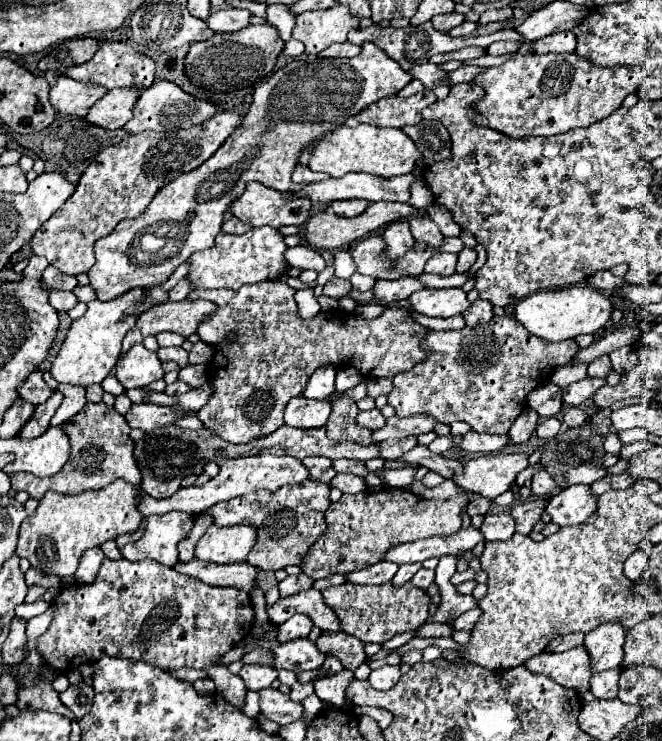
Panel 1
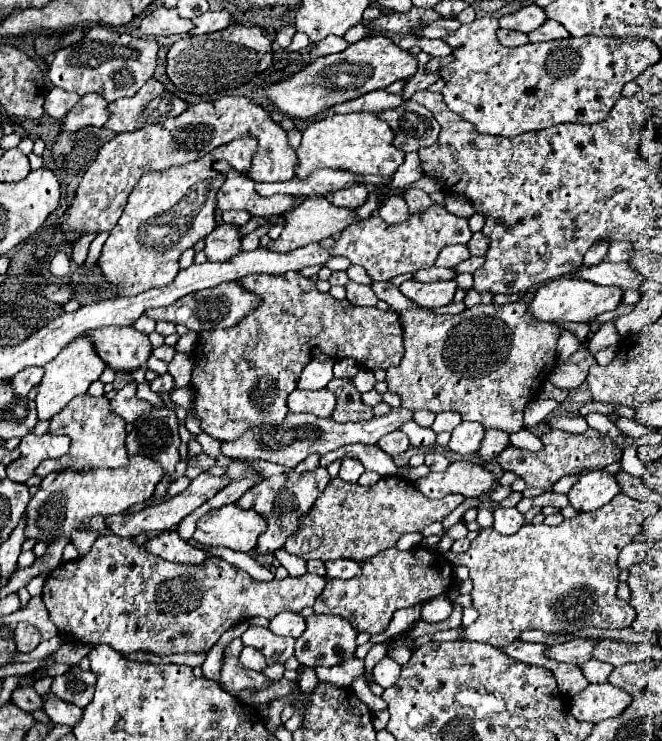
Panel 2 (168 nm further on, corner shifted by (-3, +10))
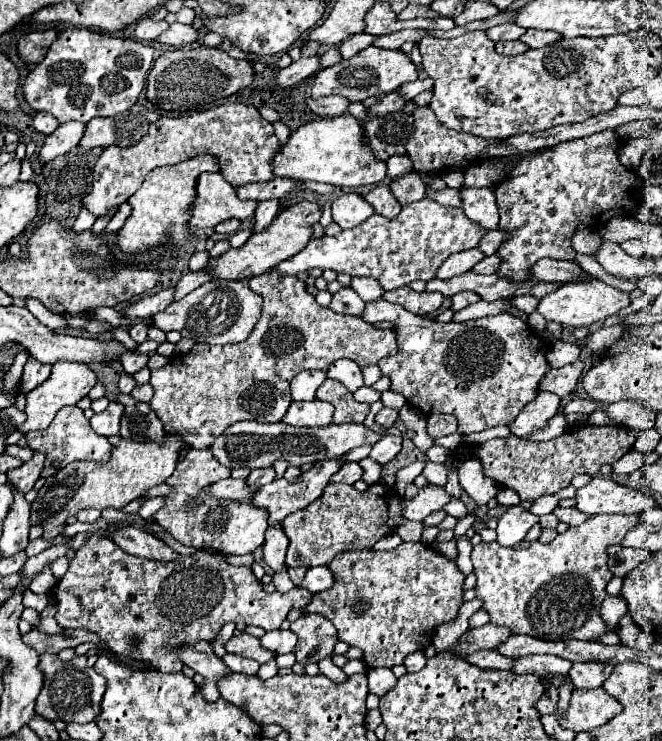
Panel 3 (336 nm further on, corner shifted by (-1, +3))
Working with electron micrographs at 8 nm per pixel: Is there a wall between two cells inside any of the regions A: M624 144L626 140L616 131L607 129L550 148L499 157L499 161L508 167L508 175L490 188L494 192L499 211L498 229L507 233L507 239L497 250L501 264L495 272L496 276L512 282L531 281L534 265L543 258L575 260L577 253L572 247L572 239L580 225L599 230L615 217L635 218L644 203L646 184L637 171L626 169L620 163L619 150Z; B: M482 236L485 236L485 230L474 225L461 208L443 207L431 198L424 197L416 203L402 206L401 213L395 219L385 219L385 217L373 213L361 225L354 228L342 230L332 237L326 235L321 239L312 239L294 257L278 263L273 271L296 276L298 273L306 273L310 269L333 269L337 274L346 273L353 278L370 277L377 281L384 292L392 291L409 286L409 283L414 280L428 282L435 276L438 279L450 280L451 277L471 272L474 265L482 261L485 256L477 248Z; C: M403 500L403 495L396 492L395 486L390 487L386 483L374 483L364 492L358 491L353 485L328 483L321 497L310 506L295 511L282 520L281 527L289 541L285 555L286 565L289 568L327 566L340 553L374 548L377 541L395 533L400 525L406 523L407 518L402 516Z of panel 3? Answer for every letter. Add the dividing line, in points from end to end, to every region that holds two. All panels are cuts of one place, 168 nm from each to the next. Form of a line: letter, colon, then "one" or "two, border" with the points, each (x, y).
A: one
B: two, border (476, 248), (472, 247), (452, 252), (437, 267), (435, 275)
C: one

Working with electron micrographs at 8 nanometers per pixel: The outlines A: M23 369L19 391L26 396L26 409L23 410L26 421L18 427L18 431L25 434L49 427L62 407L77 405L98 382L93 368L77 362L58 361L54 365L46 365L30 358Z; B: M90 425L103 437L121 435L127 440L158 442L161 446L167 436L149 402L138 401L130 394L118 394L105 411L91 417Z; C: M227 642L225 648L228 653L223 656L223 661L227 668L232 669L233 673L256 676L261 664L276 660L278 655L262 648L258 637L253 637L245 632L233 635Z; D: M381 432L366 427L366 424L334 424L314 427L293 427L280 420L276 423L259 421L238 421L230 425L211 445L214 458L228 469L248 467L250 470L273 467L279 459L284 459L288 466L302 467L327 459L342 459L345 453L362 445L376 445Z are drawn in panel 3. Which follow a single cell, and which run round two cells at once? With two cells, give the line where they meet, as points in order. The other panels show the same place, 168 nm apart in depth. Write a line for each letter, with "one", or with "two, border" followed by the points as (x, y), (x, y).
A: two, border (51, 365), (50, 372), (43, 383), (38, 384), (25, 394)
B: two, border (115, 401), (117, 400), (124, 408), (119, 434)
C: two, border (228, 653), (232, 652), (248, 656), (260, 664)
D: one

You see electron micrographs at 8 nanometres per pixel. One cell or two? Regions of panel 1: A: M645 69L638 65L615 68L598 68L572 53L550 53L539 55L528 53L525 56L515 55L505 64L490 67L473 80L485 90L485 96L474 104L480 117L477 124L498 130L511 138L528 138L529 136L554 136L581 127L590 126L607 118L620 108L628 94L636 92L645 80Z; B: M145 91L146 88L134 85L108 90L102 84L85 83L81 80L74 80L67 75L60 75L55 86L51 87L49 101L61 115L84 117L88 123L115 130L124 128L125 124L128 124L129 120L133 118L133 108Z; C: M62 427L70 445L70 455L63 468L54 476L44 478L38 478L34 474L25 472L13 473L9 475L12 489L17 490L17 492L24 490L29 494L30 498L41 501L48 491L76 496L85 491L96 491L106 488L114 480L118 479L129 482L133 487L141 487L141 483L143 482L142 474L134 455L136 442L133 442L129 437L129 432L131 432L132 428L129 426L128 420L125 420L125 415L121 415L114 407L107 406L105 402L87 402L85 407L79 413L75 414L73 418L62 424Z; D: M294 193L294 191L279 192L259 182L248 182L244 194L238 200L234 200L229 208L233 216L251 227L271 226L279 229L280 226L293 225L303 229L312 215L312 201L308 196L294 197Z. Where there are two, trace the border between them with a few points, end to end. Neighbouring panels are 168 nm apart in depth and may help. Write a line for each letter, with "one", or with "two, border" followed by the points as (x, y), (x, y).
A: one
B: two, border (109, 91), (95, 103), (84, 116)
C: one
D: one

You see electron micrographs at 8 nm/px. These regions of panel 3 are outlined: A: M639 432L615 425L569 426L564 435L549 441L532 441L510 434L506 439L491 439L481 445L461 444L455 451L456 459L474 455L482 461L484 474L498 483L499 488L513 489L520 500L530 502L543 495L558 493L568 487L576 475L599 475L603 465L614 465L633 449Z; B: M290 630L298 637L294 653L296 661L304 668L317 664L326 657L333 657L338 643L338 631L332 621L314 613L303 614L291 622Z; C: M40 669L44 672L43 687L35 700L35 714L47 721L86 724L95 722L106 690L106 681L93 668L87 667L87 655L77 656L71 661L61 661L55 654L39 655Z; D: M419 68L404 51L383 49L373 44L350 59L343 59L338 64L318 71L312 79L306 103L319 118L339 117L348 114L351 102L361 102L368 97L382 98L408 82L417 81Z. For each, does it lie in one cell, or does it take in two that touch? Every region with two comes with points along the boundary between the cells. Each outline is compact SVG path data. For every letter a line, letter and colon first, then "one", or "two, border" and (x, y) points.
A: one
B: one
C: one
D: two, border (308, 95), (320, 97), (340, 94), (351, 101)

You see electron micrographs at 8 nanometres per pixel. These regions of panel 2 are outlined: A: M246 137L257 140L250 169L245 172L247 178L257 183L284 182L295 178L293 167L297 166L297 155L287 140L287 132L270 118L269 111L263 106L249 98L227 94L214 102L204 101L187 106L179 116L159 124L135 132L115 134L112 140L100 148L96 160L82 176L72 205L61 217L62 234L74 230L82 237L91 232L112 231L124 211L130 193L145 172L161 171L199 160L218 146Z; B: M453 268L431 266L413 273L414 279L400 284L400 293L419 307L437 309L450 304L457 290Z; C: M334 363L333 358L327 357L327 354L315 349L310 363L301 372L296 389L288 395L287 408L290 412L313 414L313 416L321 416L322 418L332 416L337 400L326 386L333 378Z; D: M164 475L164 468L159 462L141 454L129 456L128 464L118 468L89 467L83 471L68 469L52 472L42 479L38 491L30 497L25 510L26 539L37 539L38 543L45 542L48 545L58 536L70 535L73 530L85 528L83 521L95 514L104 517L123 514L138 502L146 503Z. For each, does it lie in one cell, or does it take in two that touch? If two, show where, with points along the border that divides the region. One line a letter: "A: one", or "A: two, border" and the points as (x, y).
A: one
B: two, border (413, 280), (416, 279), (422, 282), (454, 280)
C: two, border (297, 388), (313, 390), (325, 388)
D: one

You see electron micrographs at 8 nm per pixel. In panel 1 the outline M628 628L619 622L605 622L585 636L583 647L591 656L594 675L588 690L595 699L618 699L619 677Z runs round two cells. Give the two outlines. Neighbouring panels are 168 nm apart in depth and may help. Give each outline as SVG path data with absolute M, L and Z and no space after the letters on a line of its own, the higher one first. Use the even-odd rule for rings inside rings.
M605 622L585 636L583 647L591 656L594 673L622 666L628 632L619 622Z
M623 667L612 668L594 673L588 690L593 693L595 699L614 700L618 699L619 677L623 673Z

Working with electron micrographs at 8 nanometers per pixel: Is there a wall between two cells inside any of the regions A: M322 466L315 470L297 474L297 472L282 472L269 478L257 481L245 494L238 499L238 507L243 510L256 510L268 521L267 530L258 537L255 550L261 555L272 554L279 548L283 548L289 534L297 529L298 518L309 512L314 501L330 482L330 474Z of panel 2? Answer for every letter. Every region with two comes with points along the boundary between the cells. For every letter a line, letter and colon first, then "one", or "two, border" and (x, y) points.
A: one

